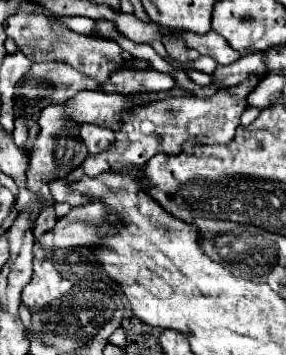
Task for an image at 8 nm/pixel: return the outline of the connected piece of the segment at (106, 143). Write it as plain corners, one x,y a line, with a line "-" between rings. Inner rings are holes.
85,123
85,125
79,127
79,133
81,133
81,139
87,145
91,155
109,149
115,141
115,133
109,127
99,127
99,125
87,125

